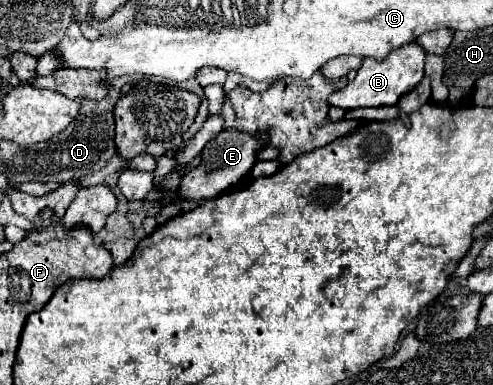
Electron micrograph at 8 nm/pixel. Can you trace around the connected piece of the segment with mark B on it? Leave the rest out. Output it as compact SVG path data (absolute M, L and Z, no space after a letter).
M415 42L401 46L401 50L393 50L393 54L389 54L383 60L363 58L363 64L357 72L357 78L353 82L349 82L343 90L333 92L329 96L329 106L337 106L343 110L395 106L403 94L407 94L409 90L413 90L421 82L423 66L425 66L425 50Z

